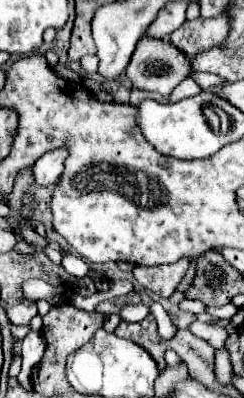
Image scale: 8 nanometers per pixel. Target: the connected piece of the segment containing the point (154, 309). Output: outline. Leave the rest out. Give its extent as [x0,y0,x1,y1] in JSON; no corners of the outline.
[149,303,177,340]

